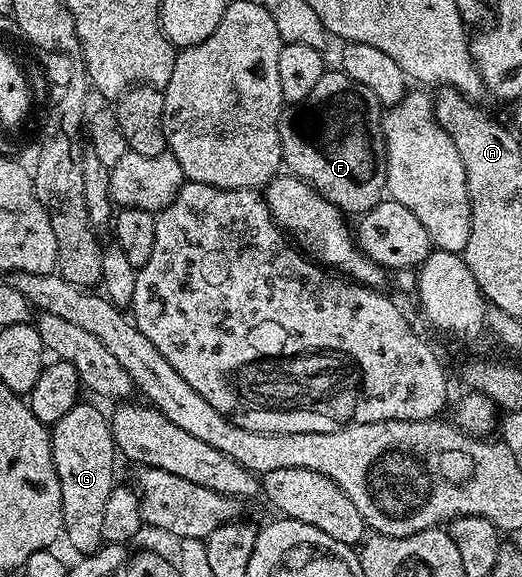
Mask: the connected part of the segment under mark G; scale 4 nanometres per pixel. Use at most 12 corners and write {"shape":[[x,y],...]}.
{"shape":[[75,404],[50,428],[61,531],[80,556],[103,546],[117,486],[111,424]]}

